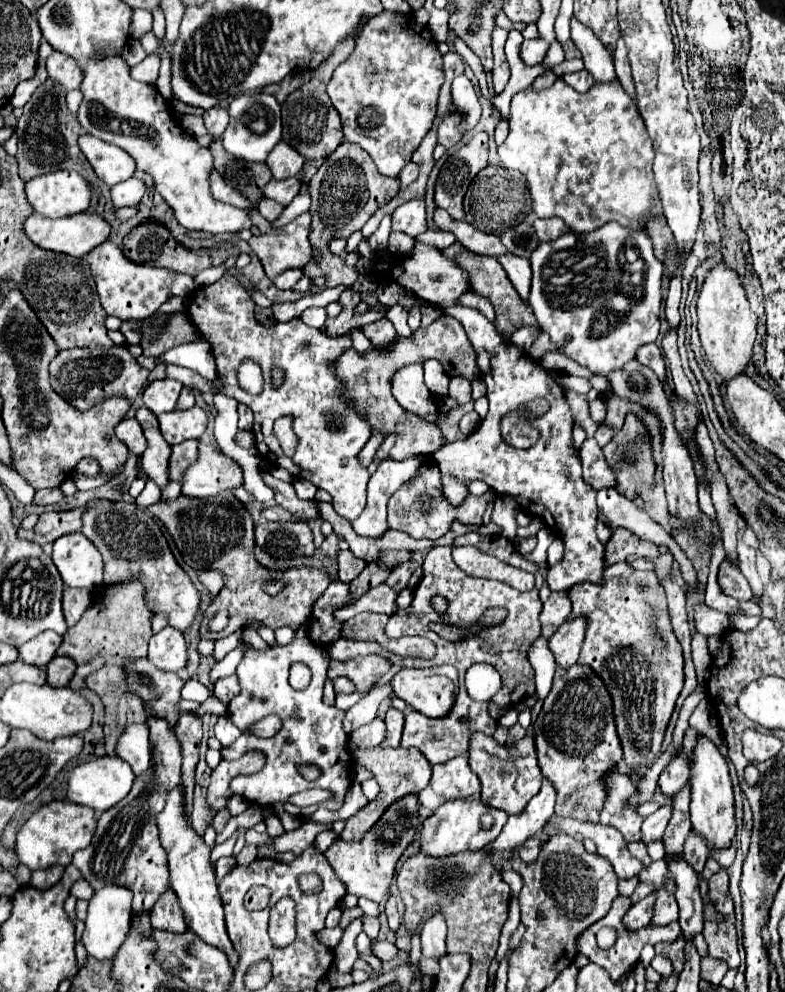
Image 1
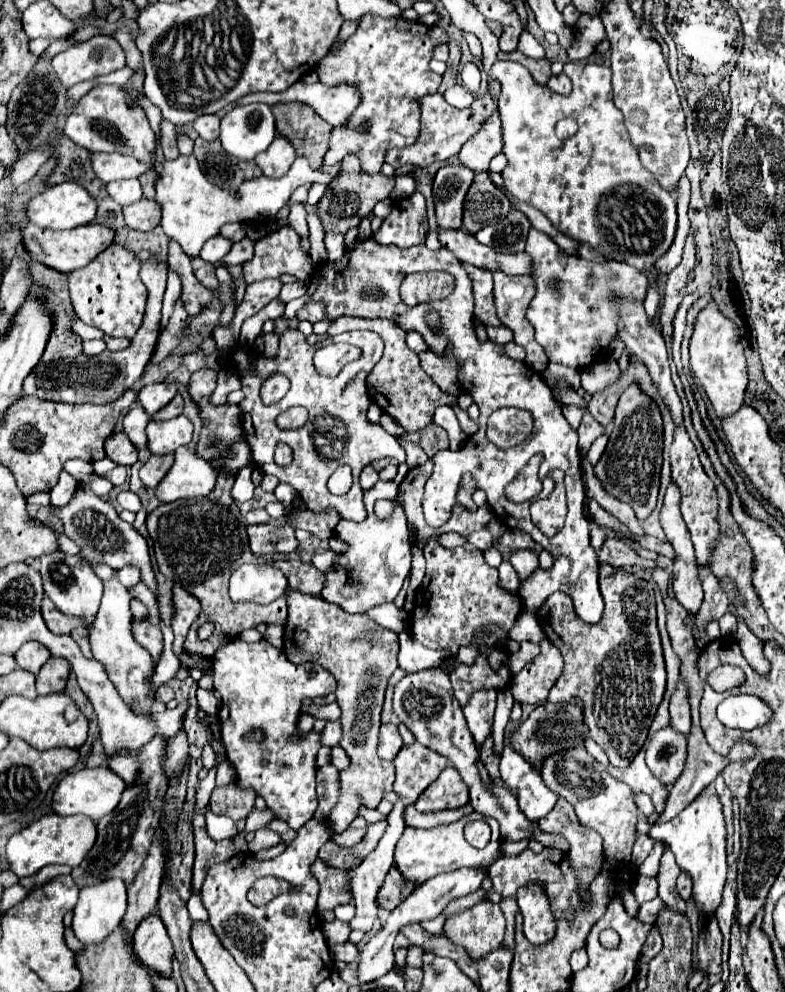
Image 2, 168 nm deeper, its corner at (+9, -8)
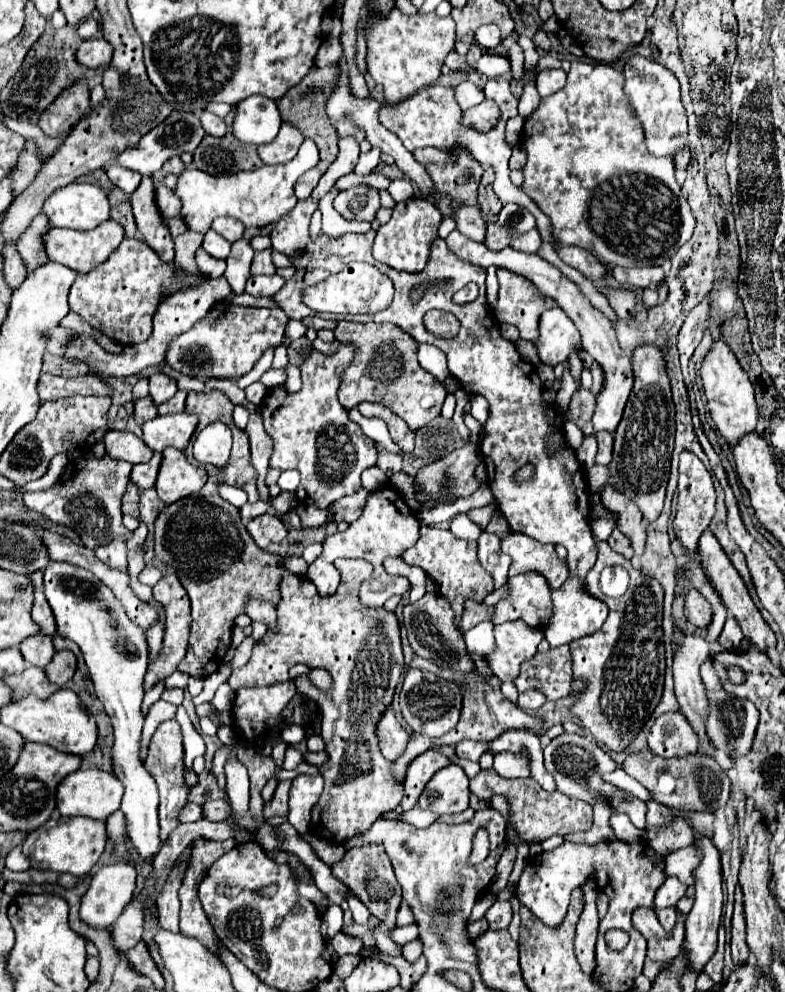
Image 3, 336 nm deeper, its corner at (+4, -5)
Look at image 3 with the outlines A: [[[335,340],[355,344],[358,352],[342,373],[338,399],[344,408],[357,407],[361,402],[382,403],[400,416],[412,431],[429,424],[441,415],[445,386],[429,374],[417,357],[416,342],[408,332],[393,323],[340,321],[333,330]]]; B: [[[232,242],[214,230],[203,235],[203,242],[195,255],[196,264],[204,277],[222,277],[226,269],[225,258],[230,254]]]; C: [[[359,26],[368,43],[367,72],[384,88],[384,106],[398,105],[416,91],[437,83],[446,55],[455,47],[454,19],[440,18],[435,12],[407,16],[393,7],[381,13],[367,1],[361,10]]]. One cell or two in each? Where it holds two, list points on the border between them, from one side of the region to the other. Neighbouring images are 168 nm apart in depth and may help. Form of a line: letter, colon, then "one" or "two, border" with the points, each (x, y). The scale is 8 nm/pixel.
A: one
B: two, border (201, 246), (211, 255), (223, 259)
C: one

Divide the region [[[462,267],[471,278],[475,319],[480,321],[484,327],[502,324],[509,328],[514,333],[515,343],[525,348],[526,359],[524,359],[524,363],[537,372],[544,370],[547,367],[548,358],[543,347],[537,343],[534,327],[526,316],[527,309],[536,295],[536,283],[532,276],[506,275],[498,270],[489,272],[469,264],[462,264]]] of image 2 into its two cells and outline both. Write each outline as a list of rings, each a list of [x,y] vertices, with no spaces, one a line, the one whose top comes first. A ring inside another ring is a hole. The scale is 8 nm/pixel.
[[[462,264],[462,267],[471,278],[475,319],[484,327],[500,326],[502,323],[494,307],[492,272],[469,264]]]
[[[498,270],[492,272],[492,277],[494,282],[493,299],[497,318],[499,318],[502,325],[509,328],[510,331],[514,333],[515,343],[525,348],[526,359],[524,359],[524,363],[532,367],[533,370],[541,372],[542,369],[544,370],[547,367],[548,358],[543,347],[537,343],[534,336],[534,327],[526,316],[527,309],[534,295],[536,295],[535,281],[532,279],[532,276],[506,275],[506,273]]]

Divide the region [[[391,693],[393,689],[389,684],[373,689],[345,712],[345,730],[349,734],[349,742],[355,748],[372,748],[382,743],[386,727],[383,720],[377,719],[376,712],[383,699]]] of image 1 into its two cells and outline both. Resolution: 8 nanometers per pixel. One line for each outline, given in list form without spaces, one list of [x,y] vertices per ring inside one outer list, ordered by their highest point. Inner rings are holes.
[[[389,684],[373,689],[359,703],[356,703],[351,709],[348,709],[345,712],[345,730],[348,734],[358,729],[358,727],[377,719],[376,712],[379,709],[378,706],[391,693],[393,693],[393,689]]]
[[[375,719],[349,733],[349,742],[354,744],[355,748],[372,748],[382,743],[385,733],[383,720]]]

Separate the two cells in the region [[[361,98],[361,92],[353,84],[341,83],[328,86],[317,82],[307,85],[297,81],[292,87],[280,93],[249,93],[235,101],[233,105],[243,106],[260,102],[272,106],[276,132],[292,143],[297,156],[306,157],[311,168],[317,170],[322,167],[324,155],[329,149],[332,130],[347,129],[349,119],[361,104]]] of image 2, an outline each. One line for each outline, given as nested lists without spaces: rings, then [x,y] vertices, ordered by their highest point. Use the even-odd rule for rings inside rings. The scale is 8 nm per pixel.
[[[297,81],[292,87],[281,91],[280,93],[272,92],[253,92],[244,95],[243,98],[238,99],[234,102],[234,106],[243,106],[255,102],[266,103],[266,105],[273,106],[277,103],[303,103],[305,106],[312,107],[326,123],[329,123],[331,127],[335,129],[347,129],[348,121],[352,118],[353,112],[356,111],[357,107],[361,104],[361,92],[353,84],[341,83],[334,84],[334,86],[328,86],[321,82],[310,85],[304,82]]]
[[[277,103],[272,106],[276,132],[292,143],[297,156],[306,157],[311,168],[322,167],[334,127],[303,103]]]

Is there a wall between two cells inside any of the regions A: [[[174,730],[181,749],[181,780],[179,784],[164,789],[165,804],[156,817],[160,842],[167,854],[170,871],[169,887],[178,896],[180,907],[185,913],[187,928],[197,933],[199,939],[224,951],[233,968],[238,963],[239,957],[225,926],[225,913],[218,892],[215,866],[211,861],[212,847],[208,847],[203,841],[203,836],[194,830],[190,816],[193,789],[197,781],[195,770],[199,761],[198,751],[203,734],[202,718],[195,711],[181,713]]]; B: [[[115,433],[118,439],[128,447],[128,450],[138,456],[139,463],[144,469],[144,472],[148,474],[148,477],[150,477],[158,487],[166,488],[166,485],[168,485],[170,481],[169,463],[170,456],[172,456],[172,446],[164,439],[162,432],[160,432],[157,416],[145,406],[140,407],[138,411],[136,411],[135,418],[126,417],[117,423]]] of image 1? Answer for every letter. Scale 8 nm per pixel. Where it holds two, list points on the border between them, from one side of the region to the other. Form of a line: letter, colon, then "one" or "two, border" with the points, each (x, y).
A: two, border (180, 783), (184, 786), (185, 807), (189, 813)
B: two, border (134, 418), (138, 421), (146, 441), (140, 458)

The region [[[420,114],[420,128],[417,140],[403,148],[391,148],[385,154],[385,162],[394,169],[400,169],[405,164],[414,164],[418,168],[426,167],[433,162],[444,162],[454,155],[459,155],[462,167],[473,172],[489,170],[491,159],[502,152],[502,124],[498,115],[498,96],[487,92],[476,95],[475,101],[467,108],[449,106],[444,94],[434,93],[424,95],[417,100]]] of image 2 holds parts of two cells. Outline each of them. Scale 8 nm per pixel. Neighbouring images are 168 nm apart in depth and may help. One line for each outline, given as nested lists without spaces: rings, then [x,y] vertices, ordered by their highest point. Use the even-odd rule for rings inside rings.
[[[487,92],[485,95],[477,94],[474,103],[462,109],[449,106],[442,93],[424,95],[416,101],[421,110],[417,140],[407,147],[391,148],[385,154],[385,162],[392,165],[394,169],[400,169],[405,164],[414,164],[421,168],[433,162],[446,163],[446,160],[459,154],[464,143],[469,142],[498,112],[498,96],[492,95],[492,92]]]
[[[494,114],[469,142],[459,151],[459,163],[473,172],[489,170],[491,159],[502,152],[502,124],[500,115]]]

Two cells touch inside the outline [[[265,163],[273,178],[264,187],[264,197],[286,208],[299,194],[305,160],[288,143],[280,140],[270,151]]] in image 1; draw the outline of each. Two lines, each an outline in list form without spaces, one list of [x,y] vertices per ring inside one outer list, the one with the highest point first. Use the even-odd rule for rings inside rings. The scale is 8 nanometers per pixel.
[[[280,140],[270,151],[265,163],[273,179],[283,180],[302,172],[305,160],[288,143]]]
[[[300,172],[294,177],[283,180],[272,178],[272,180],[268,182],[268,185],[264,187],[264,197],[273,199],[286,208],[288,204],[294,200],[294,197],[299,194],[302,174],[303,172]]]

